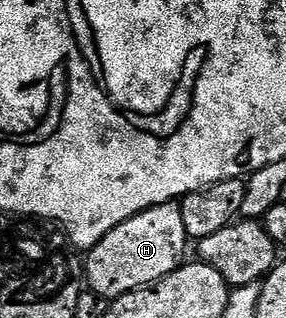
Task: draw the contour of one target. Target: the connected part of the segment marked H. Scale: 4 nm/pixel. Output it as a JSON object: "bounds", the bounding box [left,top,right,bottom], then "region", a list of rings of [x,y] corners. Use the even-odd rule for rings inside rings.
{"bounds":[85,202,189,302],"region":[[[172,202],[153,206],[121,222],[121,226],[109,230],[97,246],[90,248],[85,256],[86,287],[109,302],[127,292],[146,288],[184,263],[183,251],[187,244],[189,237],[185,234],[185,222],[181,222],[179,204]]]}

